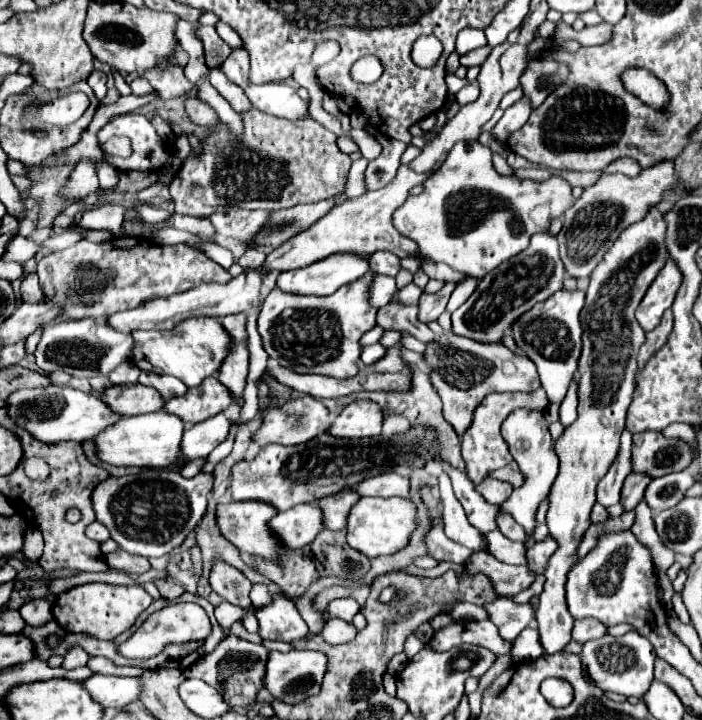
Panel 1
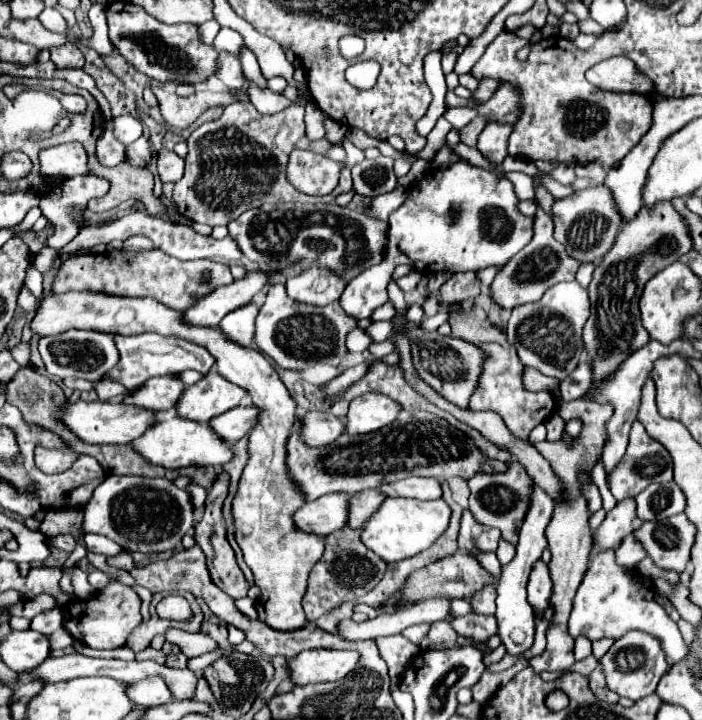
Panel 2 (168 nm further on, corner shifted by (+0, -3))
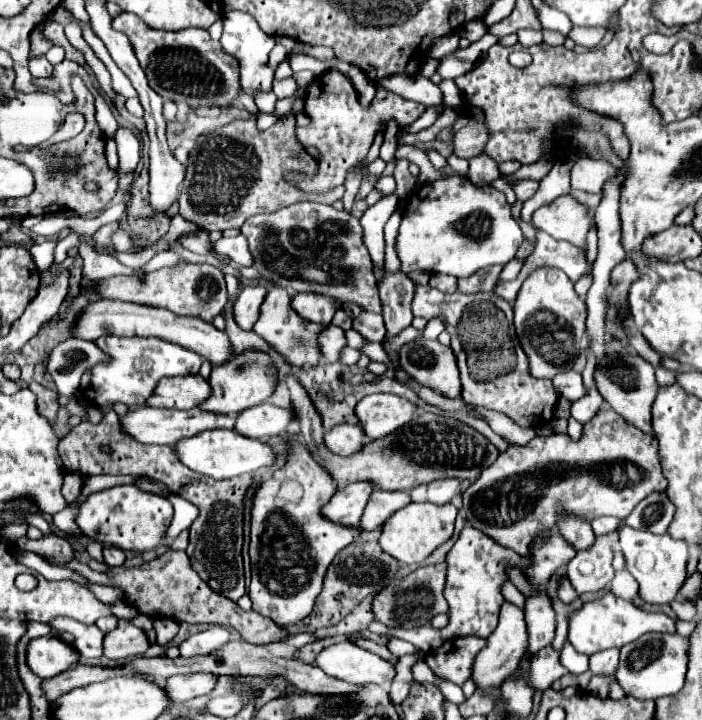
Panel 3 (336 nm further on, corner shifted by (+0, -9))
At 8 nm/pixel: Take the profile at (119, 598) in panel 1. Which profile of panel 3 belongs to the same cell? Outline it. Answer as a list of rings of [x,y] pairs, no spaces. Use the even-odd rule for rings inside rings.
[[[119,619],[117,627],[103,639],[103,655],[111,661],[139,657],[149,649],[147,633],[133,625],[131,619]]]

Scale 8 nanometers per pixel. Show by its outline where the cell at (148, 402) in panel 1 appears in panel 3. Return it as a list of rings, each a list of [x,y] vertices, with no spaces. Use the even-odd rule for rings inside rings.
[[[201,375],[167,377],[155,387],[155,393],[147,399],[149,407],[191,409],[201,405],[209,395],[209,383]]]

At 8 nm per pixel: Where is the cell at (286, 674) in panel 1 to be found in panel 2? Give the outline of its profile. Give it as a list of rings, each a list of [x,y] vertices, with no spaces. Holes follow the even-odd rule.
[[[307,649],[301,651],[293,663],[289,663],[291,679],[297,685],[339,681],[351,669],[355,669],[359,653],[339,649]]]

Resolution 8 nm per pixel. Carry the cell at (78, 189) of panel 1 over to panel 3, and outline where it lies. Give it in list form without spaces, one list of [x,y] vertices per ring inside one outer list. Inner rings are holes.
[[[43,241],[31,247],[31,255],[41,271],[53,263],[53,249],[55,249],[55,241]]]

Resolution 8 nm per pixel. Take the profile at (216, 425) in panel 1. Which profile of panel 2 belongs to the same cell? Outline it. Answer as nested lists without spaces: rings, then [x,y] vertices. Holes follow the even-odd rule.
[[[239,405],[219,417],[215,417],[209,425],[229,443],[237,443],[241,437],[245,437],[257,423],[259,407],[255,405]]]

